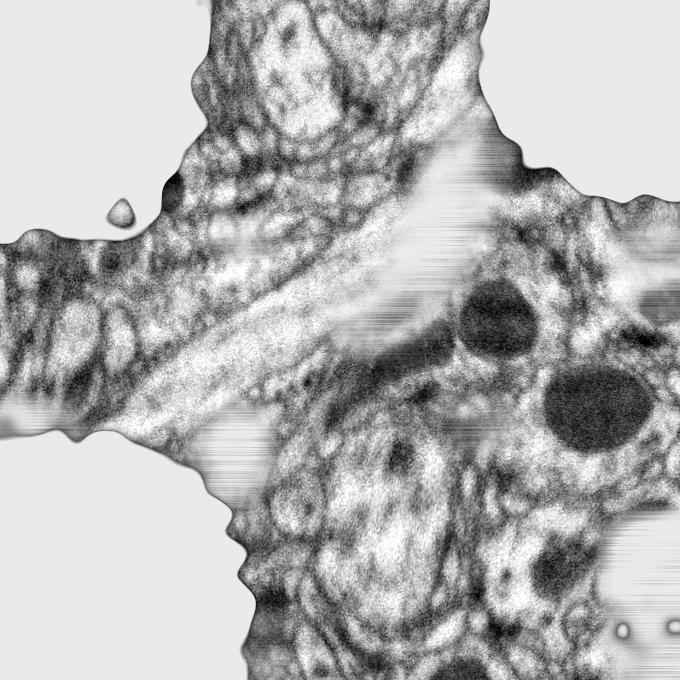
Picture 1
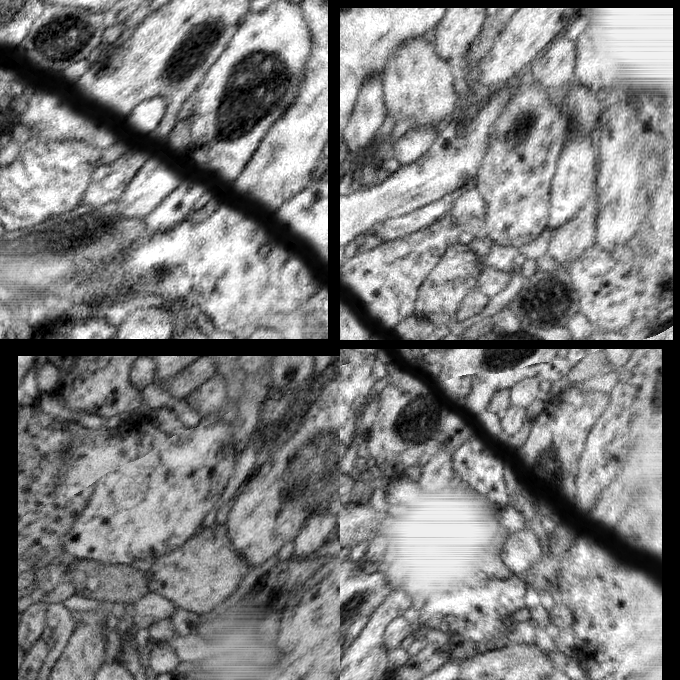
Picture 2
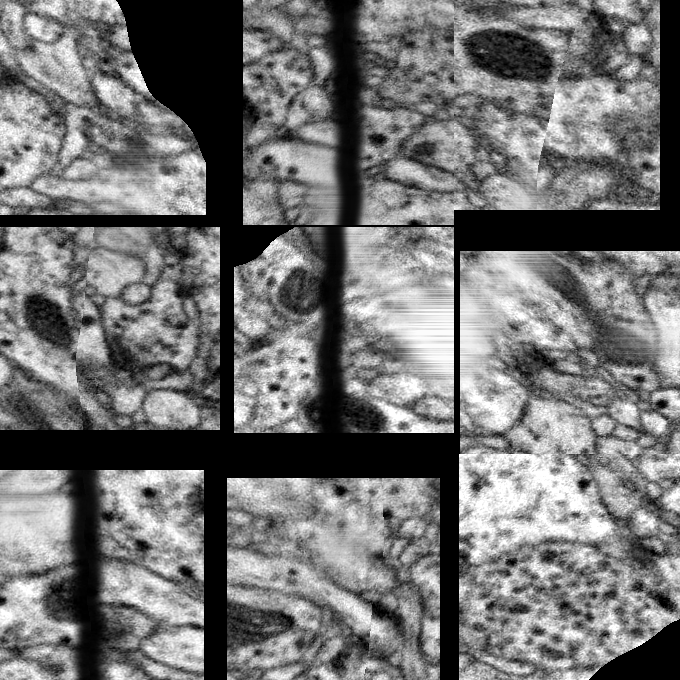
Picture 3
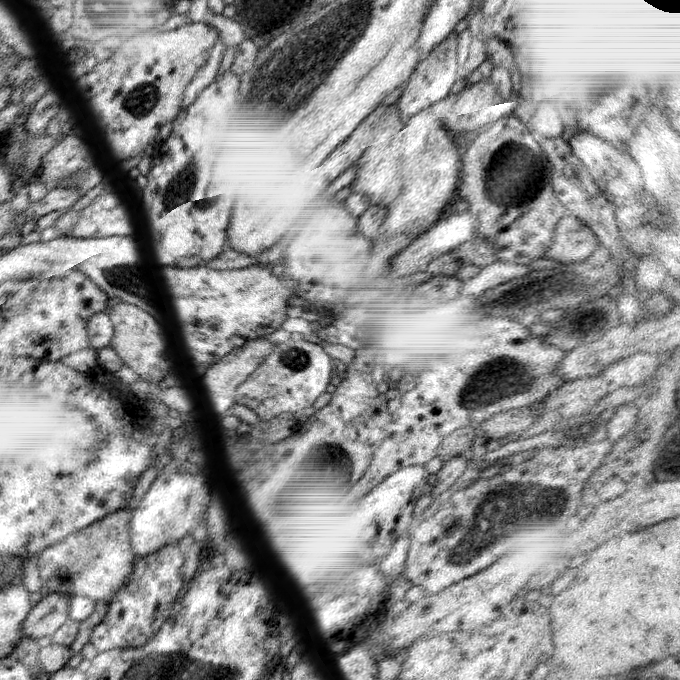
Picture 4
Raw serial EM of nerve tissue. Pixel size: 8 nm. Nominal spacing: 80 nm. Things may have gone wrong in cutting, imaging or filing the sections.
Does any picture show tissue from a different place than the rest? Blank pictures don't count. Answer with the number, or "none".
1

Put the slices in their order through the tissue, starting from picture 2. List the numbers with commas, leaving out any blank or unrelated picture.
2, 3, 4

